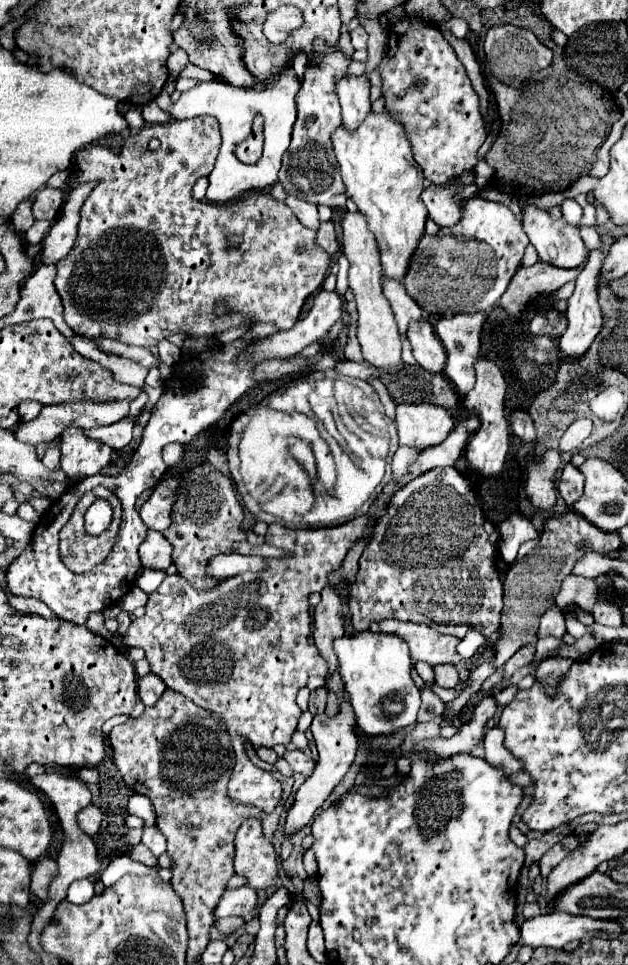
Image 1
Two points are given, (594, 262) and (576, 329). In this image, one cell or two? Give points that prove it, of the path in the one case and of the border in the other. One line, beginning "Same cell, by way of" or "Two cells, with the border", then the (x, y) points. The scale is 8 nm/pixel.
Same cell, by way of (578, 322)

